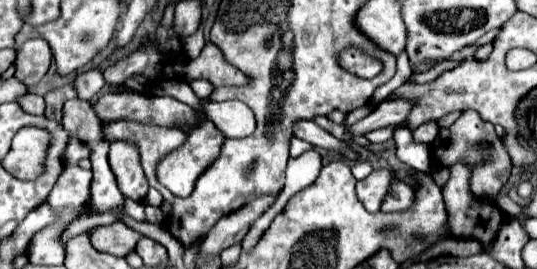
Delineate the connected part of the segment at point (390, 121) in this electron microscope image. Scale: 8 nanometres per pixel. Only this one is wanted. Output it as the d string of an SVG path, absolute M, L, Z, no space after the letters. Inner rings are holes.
M410 99L382 101L374 107L374 111L368 117L350 125L348 131L354 133L354 135L364 135L372 129L380 129L380 127L386 127L386 125L396 125L396 123L402 123L410 111L412 111Z

